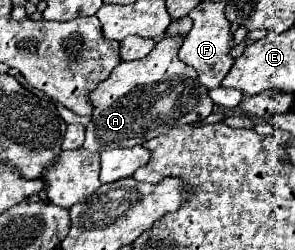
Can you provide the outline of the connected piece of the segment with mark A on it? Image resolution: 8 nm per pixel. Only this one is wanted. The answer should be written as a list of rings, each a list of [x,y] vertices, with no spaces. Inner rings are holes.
[[[163,37],[147,57],[121,61],[111,77],[89,93],[93,114],[83,143],[87,151],[135,147],[139,141],[163,135],[175,125],[203,121],[213,111],[213,101],[207,89],[197,83],[195,69],[183,65],[177,57],[181,43],[183,37]]]

